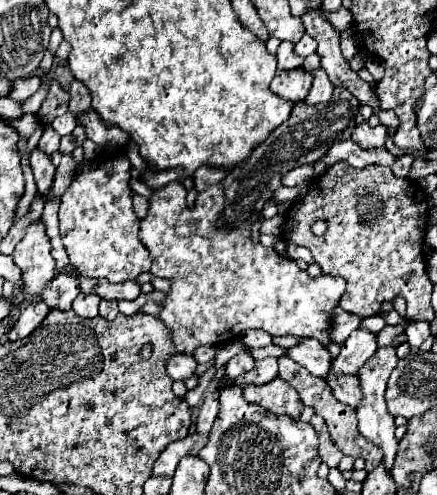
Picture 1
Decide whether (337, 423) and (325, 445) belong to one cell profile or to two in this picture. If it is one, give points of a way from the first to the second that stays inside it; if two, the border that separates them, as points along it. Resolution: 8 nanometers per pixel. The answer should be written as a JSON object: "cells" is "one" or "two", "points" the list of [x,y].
{"cells":"two","points":[[315,413],[324,419],[324,422],[328,427],[330,436],[334,441],[334,444],[338,446],[338,448],[345,455]]}

